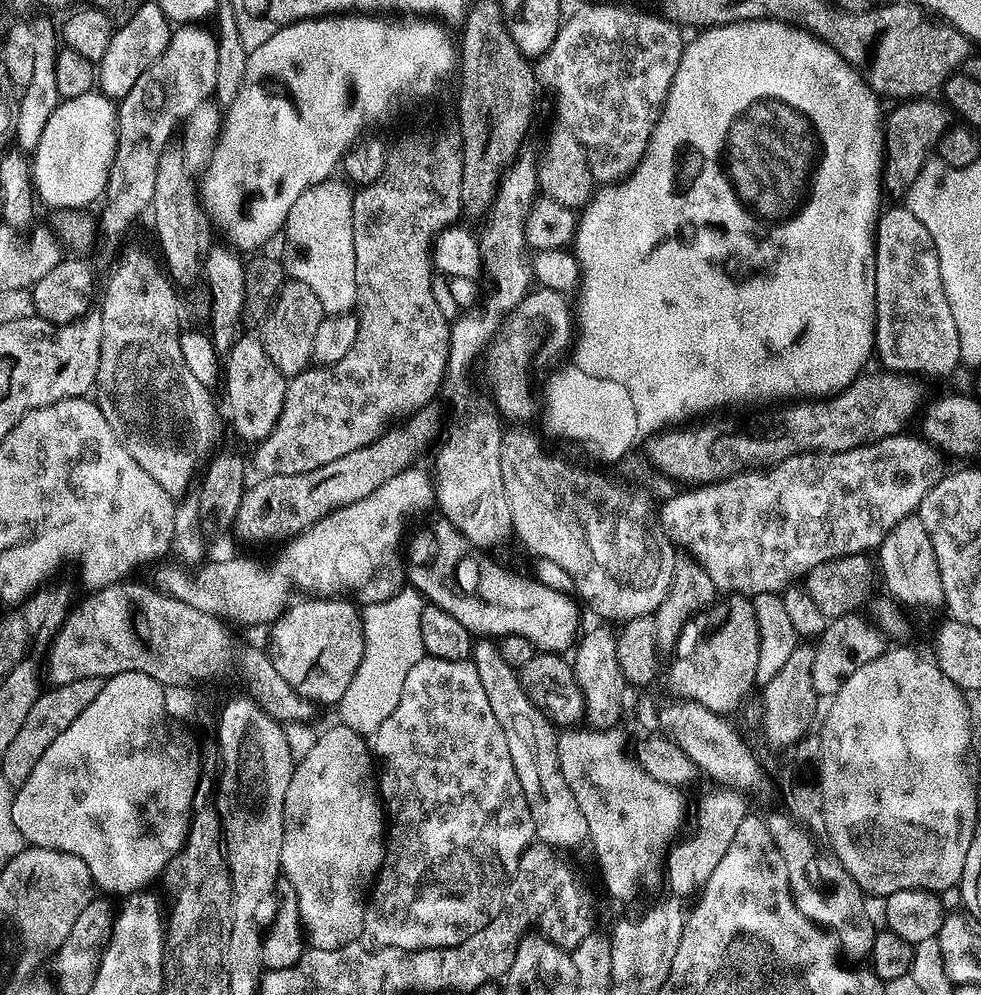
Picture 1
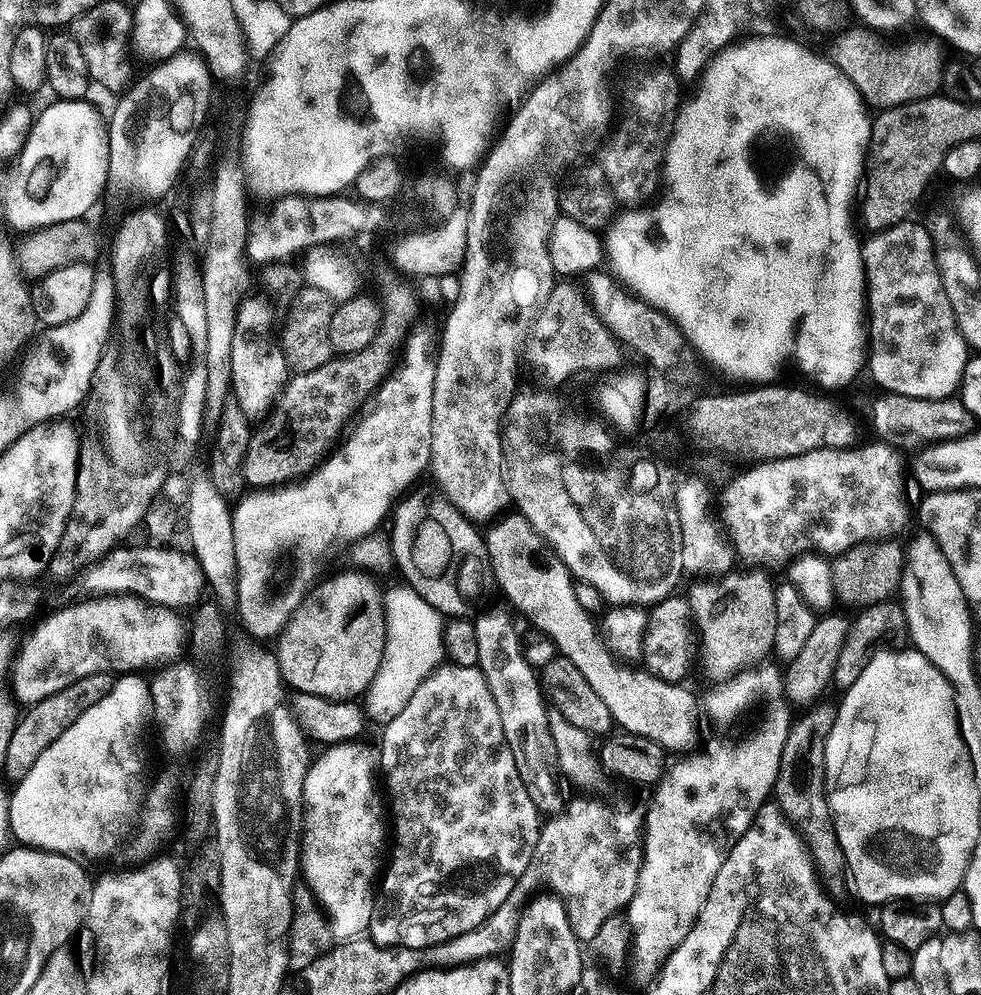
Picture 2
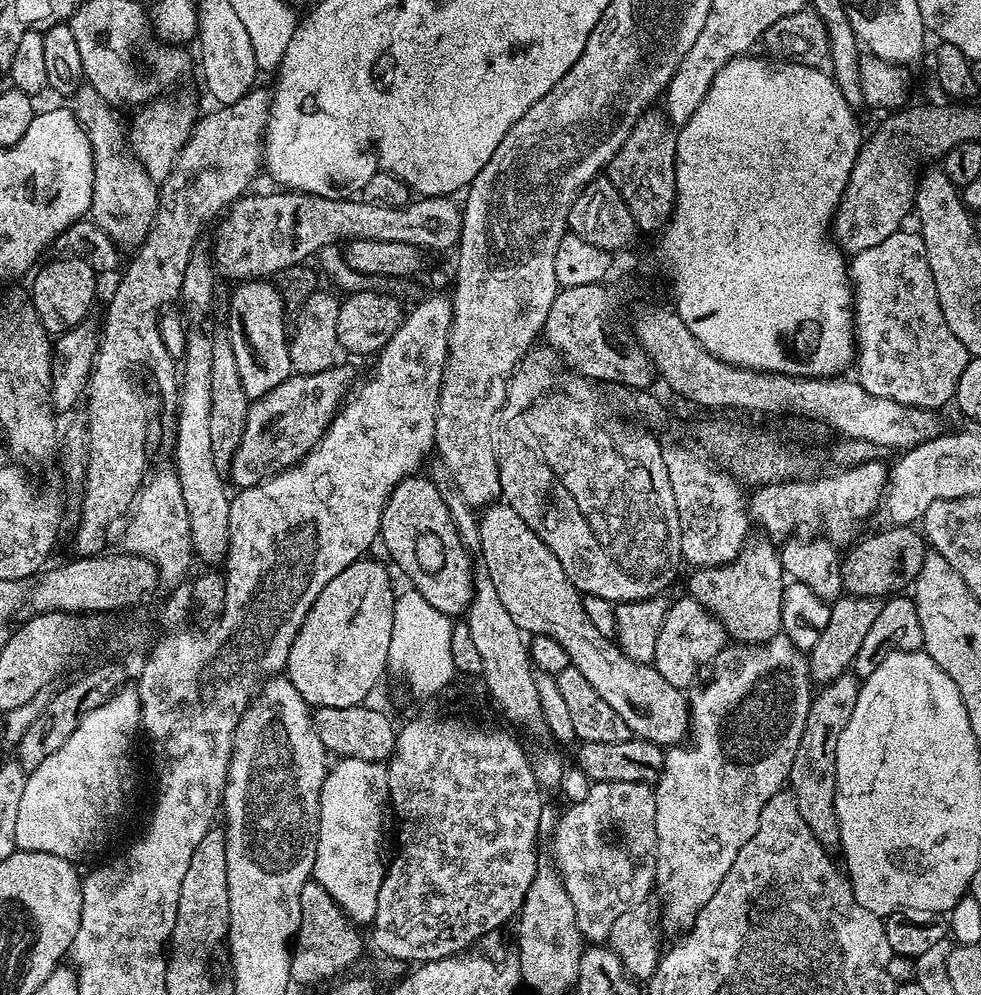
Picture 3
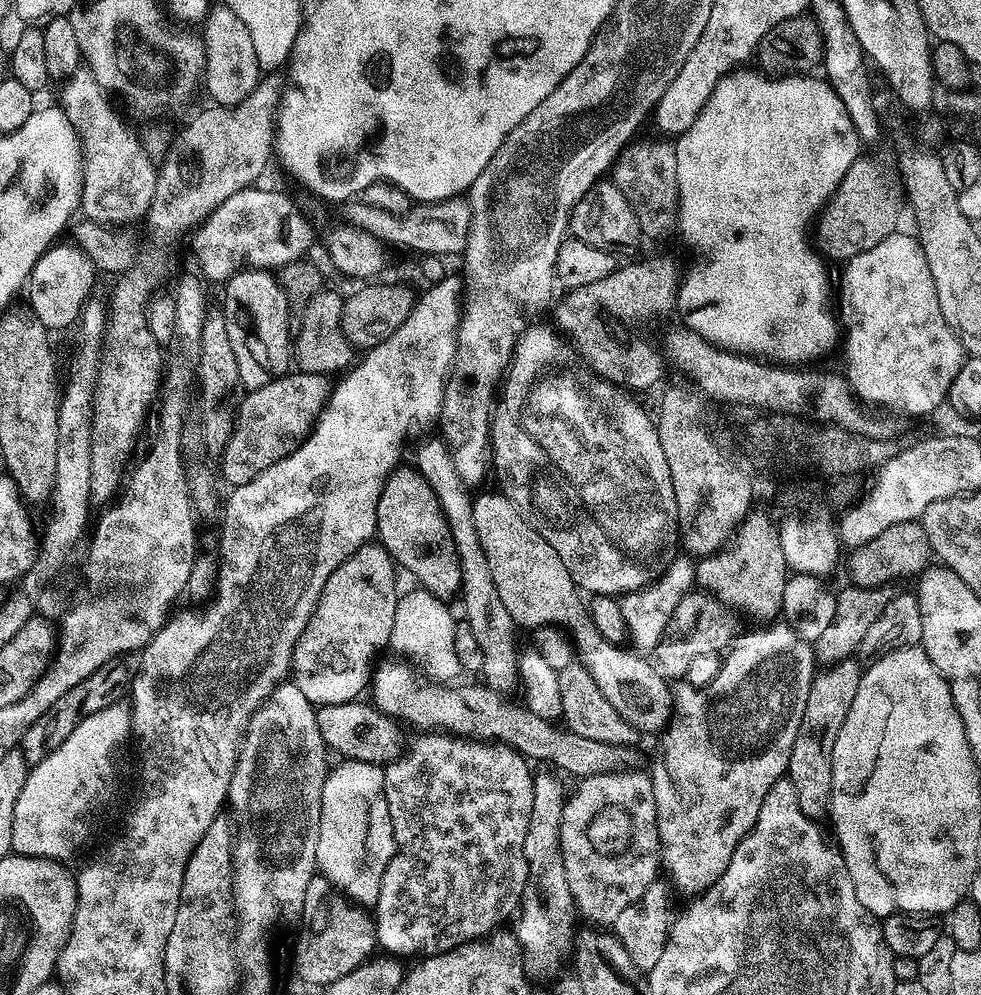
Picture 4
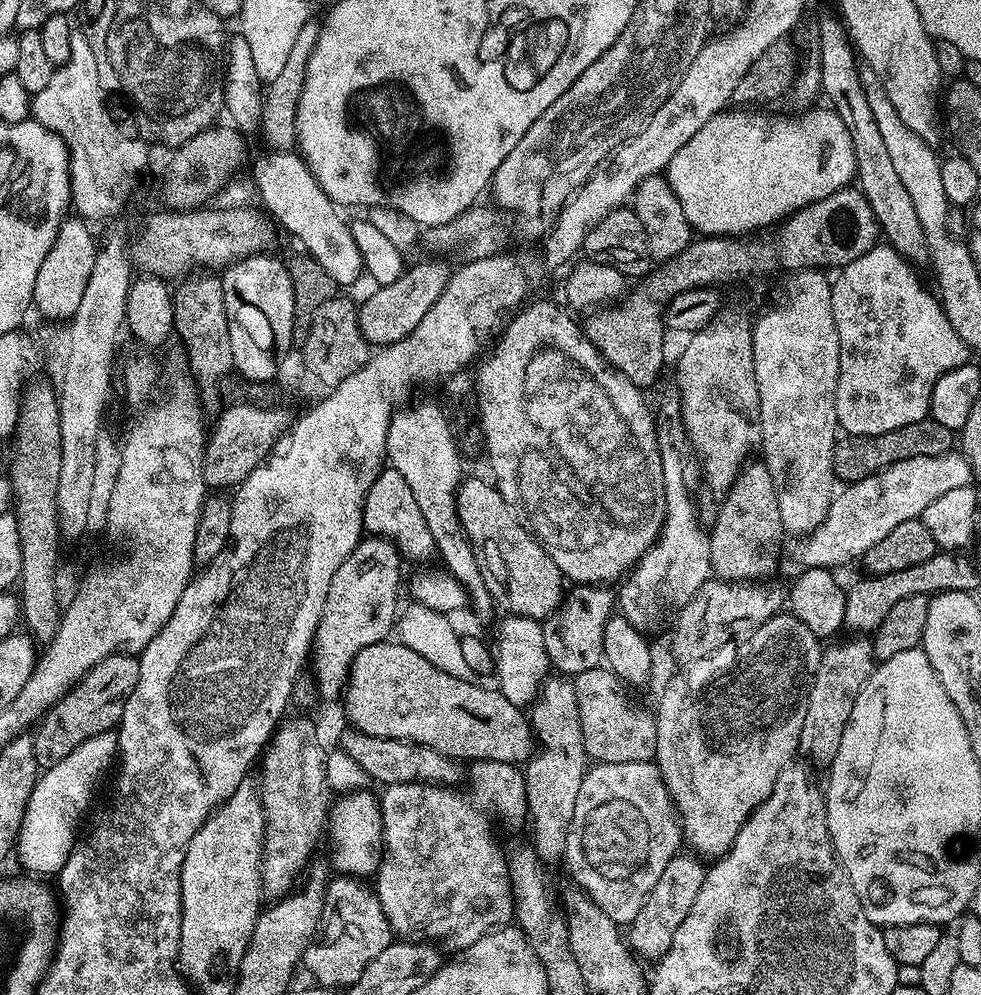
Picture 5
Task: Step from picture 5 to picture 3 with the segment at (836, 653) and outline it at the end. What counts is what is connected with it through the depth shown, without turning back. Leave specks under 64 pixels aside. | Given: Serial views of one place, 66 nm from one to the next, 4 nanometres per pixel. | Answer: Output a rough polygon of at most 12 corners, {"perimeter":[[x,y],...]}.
{"perimeter":[[835,676],[812,698],[786,788],[800,824],[840,852],[836,735],[858,680]]}

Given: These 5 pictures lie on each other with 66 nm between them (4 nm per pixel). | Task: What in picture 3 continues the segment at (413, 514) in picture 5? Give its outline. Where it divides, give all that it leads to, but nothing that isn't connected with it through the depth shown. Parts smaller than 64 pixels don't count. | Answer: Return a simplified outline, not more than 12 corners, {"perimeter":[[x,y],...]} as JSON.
{"perimeter":[[432,480],[384,503],[379,539],[436,611],[467,613],[474,564]]}

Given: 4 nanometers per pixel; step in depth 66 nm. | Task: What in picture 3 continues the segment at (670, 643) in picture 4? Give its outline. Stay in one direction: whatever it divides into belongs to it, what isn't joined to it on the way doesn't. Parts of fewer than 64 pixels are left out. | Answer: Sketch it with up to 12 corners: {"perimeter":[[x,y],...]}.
{"perimeter":[[690,594],[672,600],[652,664],[691,685],[725,627]]}

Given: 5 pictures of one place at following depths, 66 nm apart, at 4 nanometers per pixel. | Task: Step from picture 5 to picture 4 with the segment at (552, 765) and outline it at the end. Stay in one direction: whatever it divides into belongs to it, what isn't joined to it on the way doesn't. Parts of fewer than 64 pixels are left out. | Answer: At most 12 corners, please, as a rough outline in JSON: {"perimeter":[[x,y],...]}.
{"perimeter":[[537,771],[514,934],[533,973],[569,959],[578,911],[561,844],[566,792]]}

